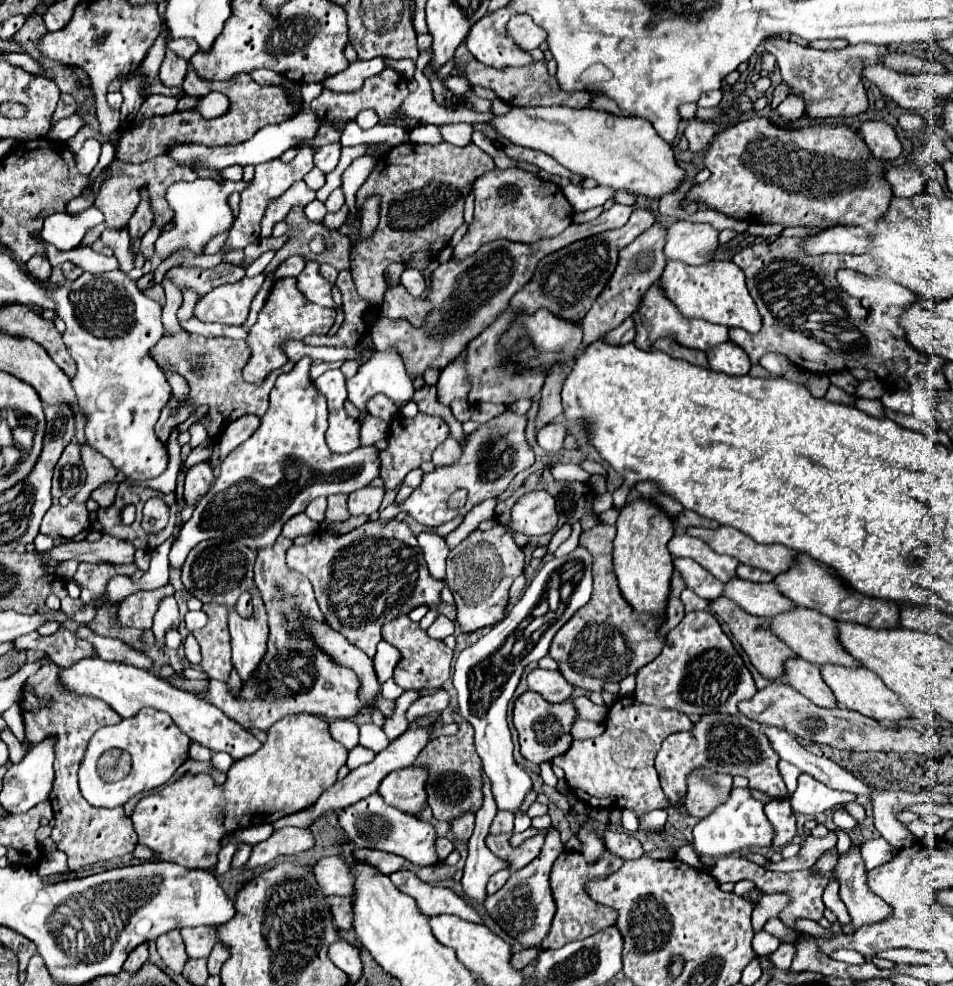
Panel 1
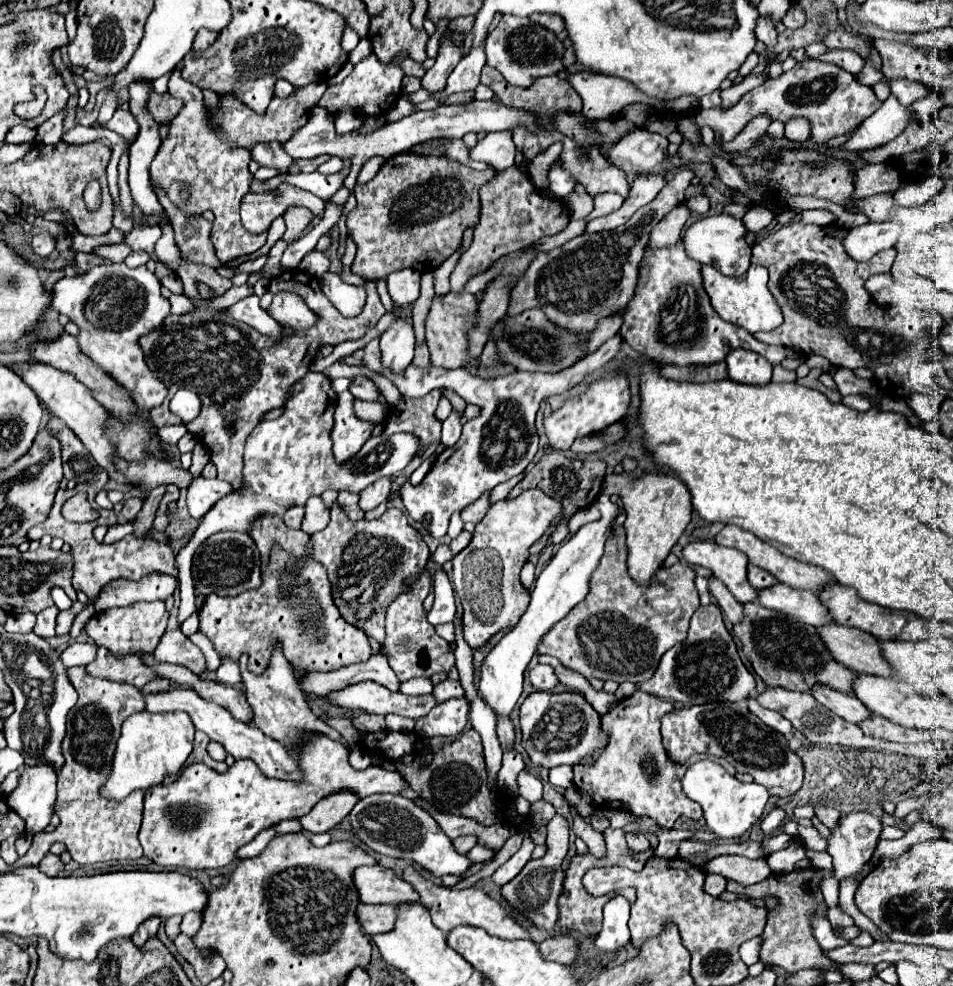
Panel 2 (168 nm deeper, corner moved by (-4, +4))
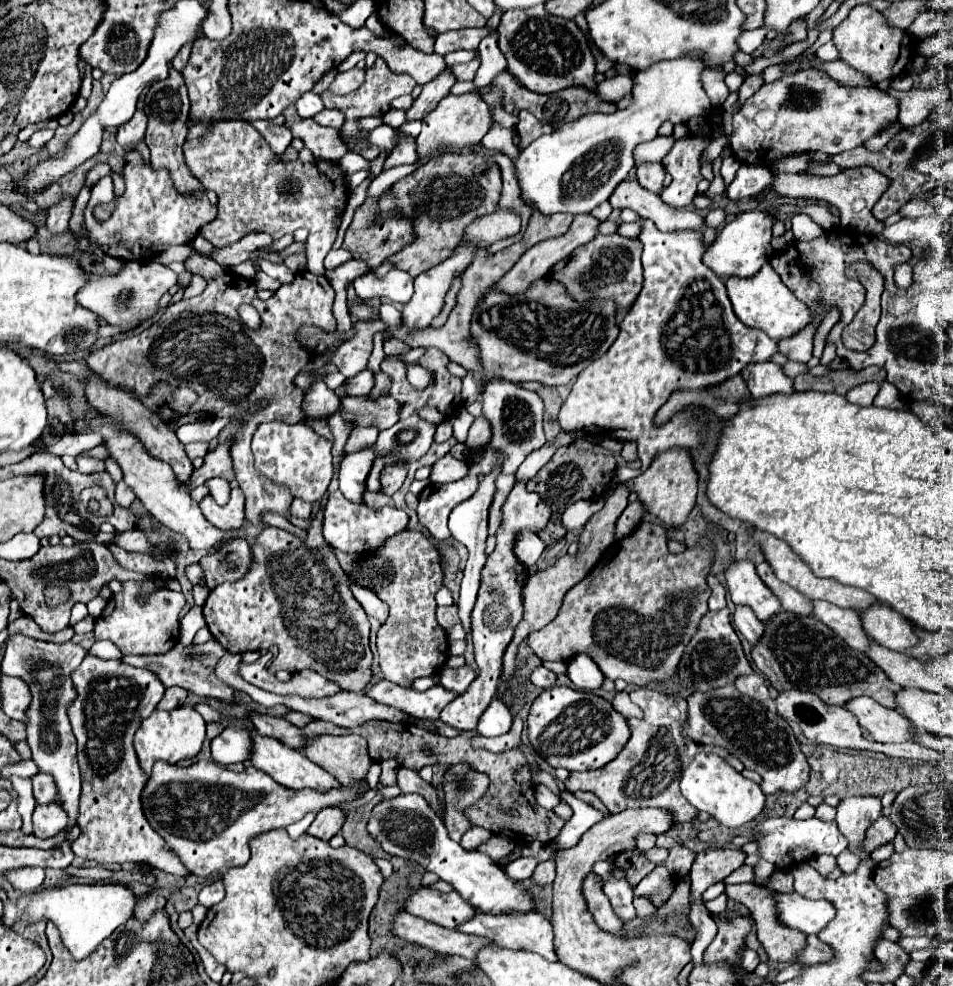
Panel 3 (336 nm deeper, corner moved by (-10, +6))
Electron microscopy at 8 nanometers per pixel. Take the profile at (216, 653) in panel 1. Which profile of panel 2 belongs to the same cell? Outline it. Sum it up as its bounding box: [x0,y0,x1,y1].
[200,547,372,673]

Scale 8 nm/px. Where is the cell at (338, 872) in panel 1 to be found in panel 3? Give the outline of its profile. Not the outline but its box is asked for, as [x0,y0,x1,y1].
[406,887,478,929]

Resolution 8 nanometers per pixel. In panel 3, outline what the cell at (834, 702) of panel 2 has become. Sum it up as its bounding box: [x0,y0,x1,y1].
[846,697,912,743]

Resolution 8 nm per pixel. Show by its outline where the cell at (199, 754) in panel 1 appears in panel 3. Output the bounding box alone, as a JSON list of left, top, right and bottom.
[212,727,252,765]

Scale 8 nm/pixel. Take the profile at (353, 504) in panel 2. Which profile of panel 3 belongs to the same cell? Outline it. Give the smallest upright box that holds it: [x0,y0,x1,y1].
[364,491,392,509]

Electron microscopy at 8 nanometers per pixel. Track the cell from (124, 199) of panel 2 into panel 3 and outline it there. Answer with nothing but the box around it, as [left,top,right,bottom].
[118,111,146,147]

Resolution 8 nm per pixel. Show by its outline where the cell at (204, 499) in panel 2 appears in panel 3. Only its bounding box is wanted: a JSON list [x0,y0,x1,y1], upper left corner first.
[200,489,244,531]

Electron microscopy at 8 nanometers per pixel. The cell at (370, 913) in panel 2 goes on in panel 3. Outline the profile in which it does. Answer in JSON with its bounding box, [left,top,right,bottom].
[394,911,492,965]

